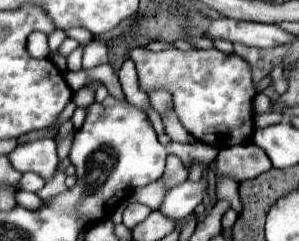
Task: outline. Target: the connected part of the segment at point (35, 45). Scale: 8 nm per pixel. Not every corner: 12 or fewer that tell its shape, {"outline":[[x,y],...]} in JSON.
{"outline":[[32,32],[26,44],[32,58],[48,58],[46,34]]}

